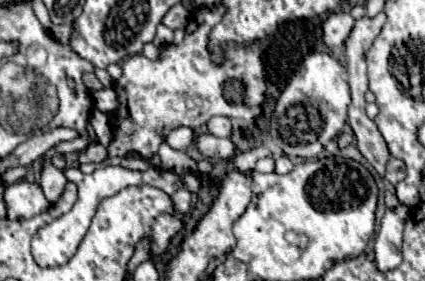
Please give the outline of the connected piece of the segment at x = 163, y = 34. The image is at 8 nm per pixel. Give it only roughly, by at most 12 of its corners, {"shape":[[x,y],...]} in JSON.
{"shape":[[164,24],[158,26],[152,40],[154,46],[162,48],[172,42],[172,30]]}

